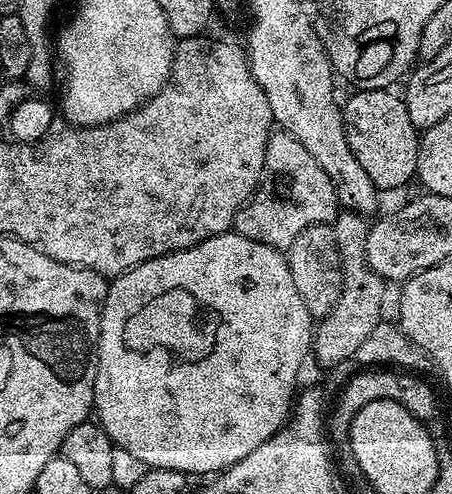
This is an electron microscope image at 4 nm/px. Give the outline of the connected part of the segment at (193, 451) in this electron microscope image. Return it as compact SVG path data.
M232 229L224 232L223 235L208 237L208 241L200 241L183 251L173 251L164 257L156 257L155 259L144 261L140 265L133 267L131 271L126 271L124 274L117 276L106 289L106 300L102 306L102 320L100 321L100 334L98 335L98 372L94 382L94 411L96 412L97 422L101 423L103 429L108 433L108 437L114 442L115 448L119 452L127 451L136 462L143 463L141 465L143 468L174 469L188 477L194 477L194 475L213 477L219 471L225 471L227 467L236 465L236 461L248 457L248 453L252 453L252 449L260 449L260 445L264 445L264 441L268 441L275 433L287 426L288 420L292 415L292 404L296 399L294 386L298 383L298 370L305 365L306 359L308 363L308 356L312 351L314 328L315 324L310 318L308 309L304 305L304 301L300 297L300 292L296 289L295 283L292 281L292 269L288 269L288 261L285 254L274 247L260 245L260 241L248 241L248 237L238 235Z

